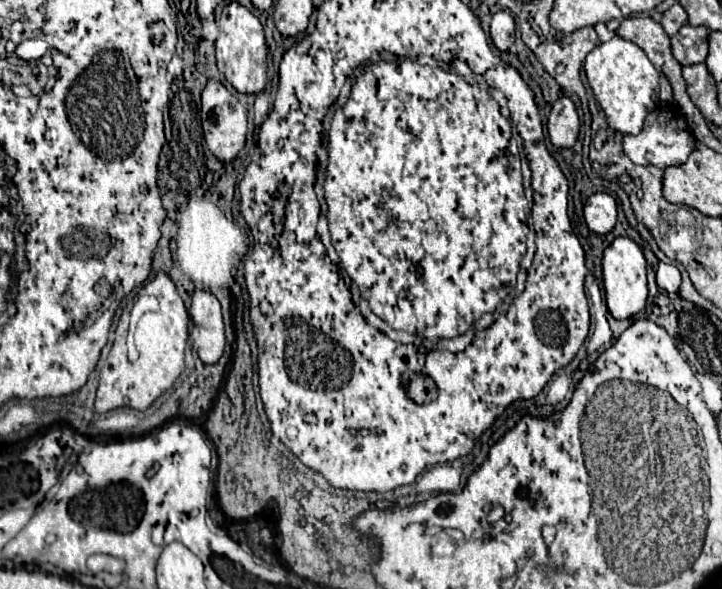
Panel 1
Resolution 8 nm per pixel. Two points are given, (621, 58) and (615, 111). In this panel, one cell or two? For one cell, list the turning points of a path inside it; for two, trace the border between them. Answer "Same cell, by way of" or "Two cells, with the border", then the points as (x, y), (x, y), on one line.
Same cell, by way of (622, 116), (614, 116)

